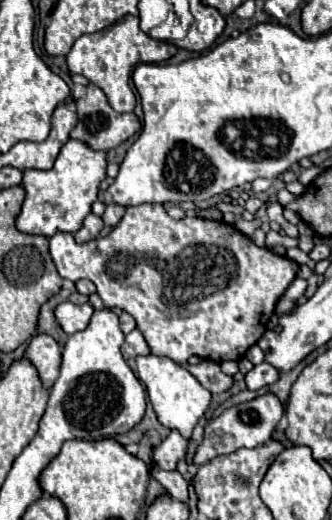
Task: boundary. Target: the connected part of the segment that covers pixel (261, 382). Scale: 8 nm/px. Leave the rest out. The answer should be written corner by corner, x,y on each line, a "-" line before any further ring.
262,362
258,366
254,366
248,374
246,374
246,386
248,390
260,390
266,384
272,384
278,380
278,370
274,370
268,362

